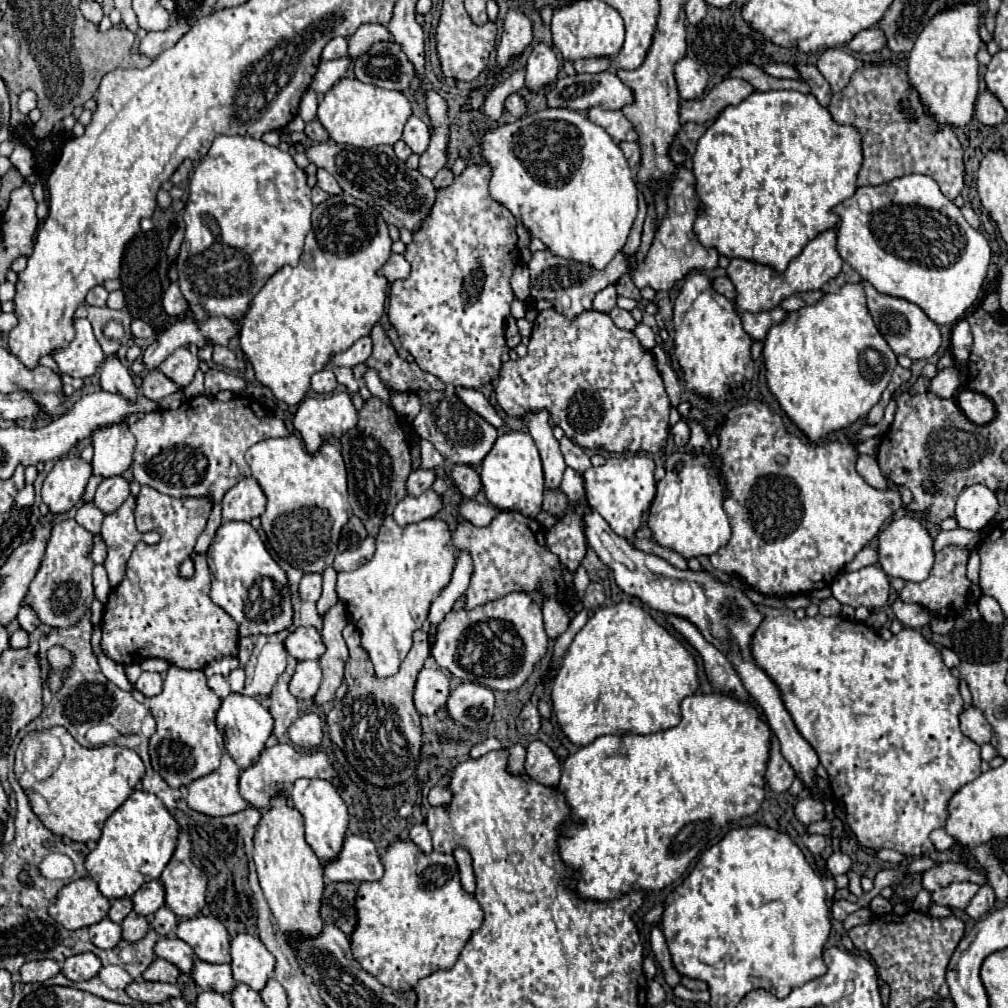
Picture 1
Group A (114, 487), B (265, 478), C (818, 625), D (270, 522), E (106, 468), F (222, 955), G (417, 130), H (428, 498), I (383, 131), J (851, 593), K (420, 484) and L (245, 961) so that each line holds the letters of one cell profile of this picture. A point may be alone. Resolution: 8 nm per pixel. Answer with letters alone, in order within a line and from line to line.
A
B D
C
E
F
G
H
I
J
K
L

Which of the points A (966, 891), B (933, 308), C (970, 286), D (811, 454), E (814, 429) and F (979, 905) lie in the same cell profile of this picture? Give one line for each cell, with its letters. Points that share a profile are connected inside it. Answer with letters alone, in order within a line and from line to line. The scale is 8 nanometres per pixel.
A
B C
D
E
F

